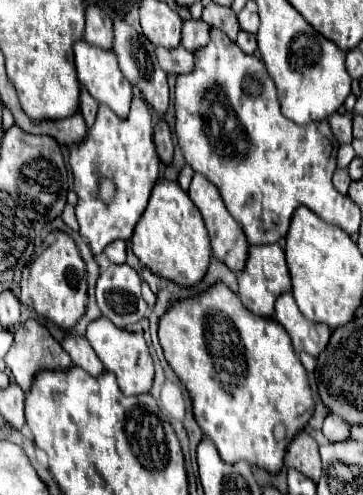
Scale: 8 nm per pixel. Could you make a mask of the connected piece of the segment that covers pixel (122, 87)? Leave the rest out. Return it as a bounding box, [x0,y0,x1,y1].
[75,41,133,119]

